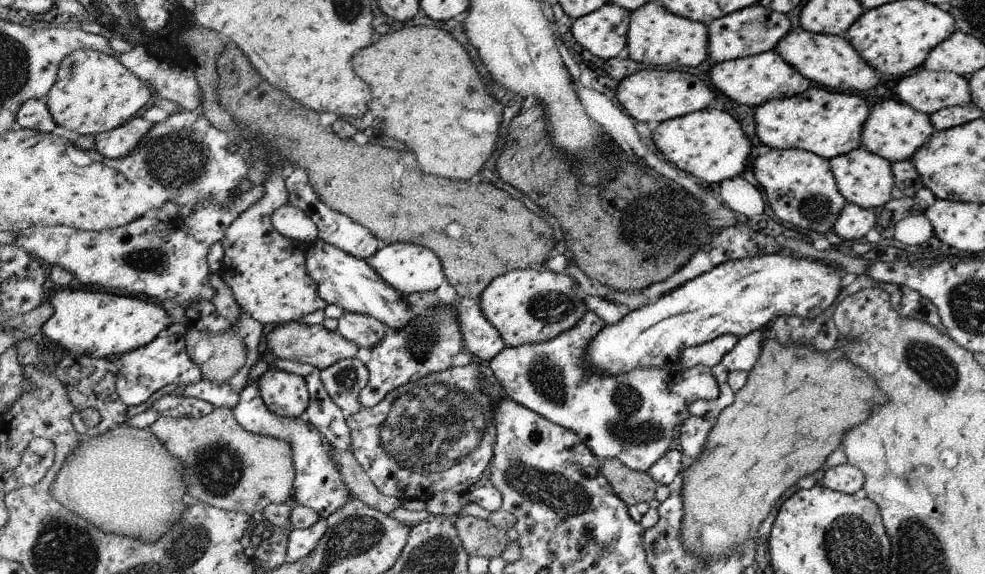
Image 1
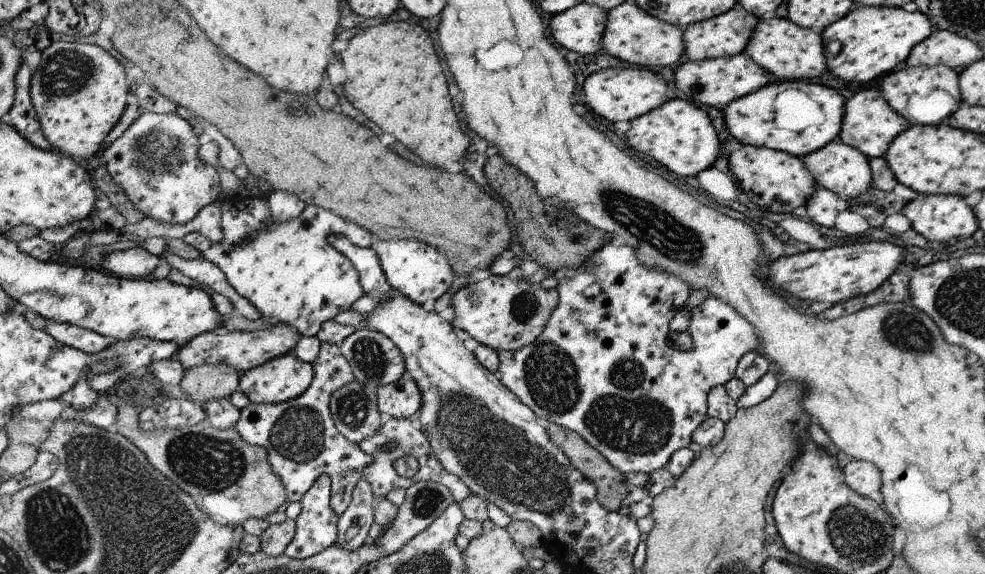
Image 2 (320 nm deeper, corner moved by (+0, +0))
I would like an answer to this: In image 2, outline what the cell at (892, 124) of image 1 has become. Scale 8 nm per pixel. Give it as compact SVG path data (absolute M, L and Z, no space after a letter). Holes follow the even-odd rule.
M864 86L864 88L866 90L858 90L847 100L844 128L840 131L839 140L851 147L856 147L856 150L863 151L868 158L884 157L891 142L900 133L904 133L910 123L890 105L883 97L882 91L872 90L869 86Z

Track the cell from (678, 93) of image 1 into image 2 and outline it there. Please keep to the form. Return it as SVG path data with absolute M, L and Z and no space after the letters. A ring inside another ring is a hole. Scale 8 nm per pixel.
M612 68L593 72L582 85L584 102L602 118L615 123L617 120L634 121L635 118L650 112L666 102L668 86L662 80L662 75L652 74L644 68Z

